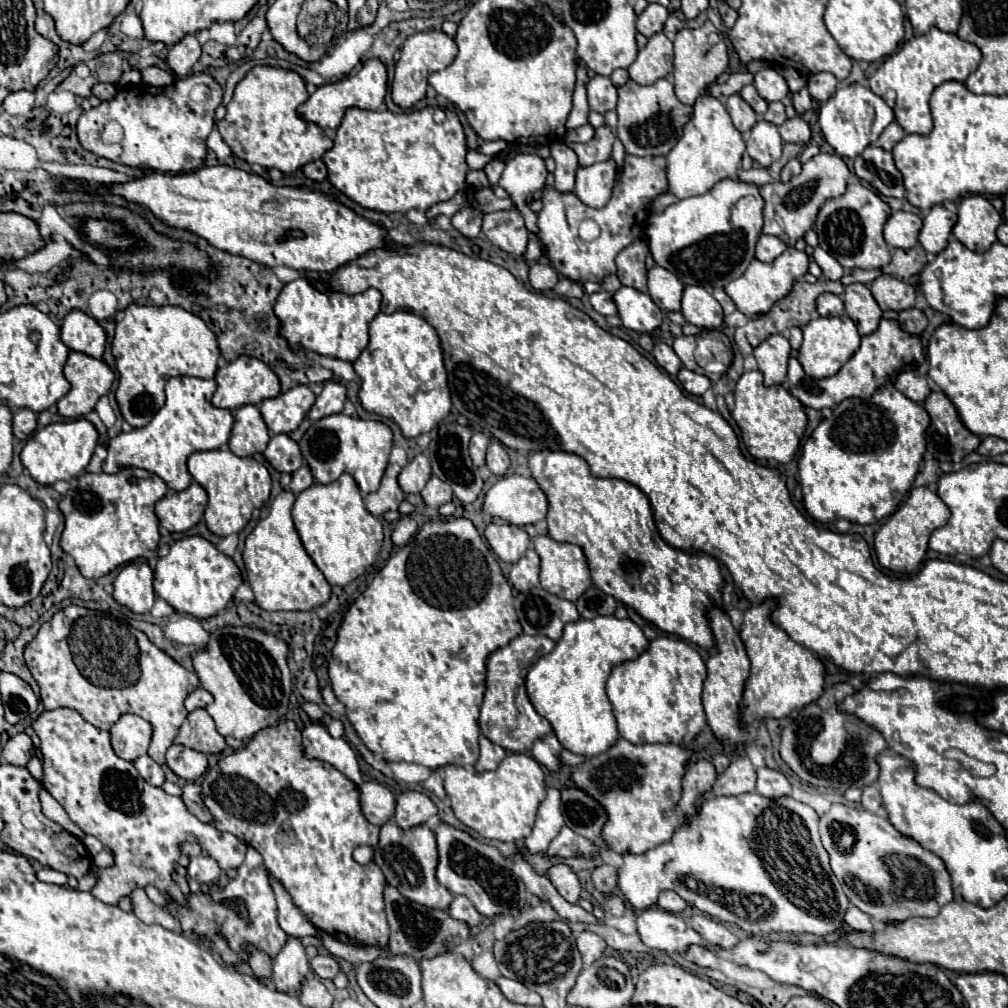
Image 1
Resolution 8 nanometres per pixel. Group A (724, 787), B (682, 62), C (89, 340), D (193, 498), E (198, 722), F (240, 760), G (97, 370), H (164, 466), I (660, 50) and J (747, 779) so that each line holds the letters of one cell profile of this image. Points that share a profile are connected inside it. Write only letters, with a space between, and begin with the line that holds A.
A J
B
C
D
E
F
G
H
I

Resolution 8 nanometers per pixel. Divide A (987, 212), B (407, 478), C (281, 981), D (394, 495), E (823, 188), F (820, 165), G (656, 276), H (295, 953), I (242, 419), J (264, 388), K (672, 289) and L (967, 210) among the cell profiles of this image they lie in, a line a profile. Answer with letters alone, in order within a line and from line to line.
A L
B
C H
D
E F
G K
I
J

